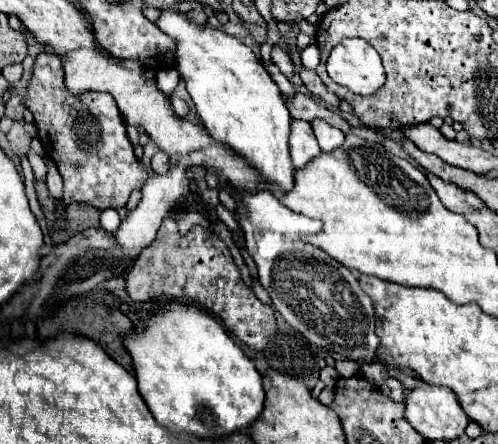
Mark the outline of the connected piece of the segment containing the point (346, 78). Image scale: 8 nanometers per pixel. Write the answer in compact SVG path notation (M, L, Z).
M360 38L342 40L330 52L326 68L334 82L362 96L374 94L386 80L378 52Z

